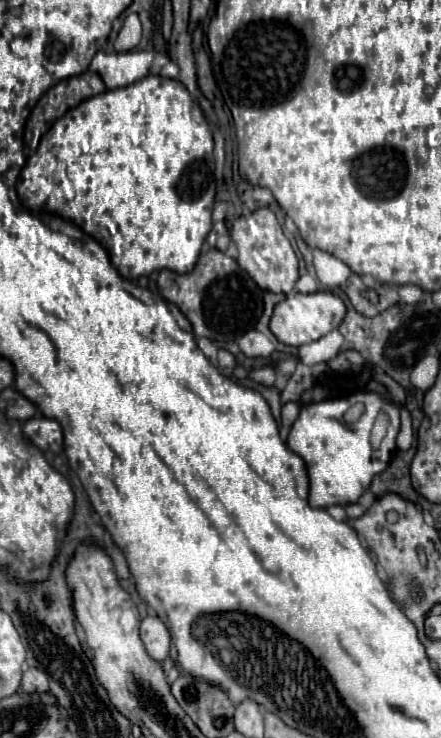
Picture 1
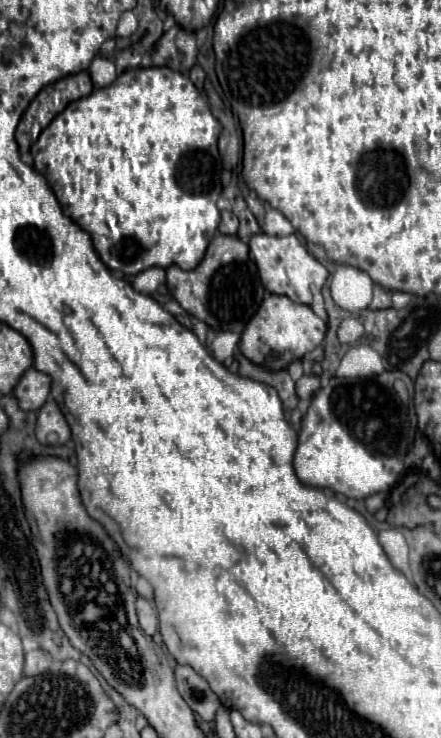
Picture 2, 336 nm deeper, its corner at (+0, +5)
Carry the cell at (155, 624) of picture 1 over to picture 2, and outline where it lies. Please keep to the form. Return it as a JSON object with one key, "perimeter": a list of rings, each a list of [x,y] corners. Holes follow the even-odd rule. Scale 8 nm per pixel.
{"perimeter":[[[137,598],[137,616],[139,616],[139,626],[143,628],[145,634],[153,636],[159,624],[159,616],[157,616],[157,608],[147,602],[145,598]]]}

